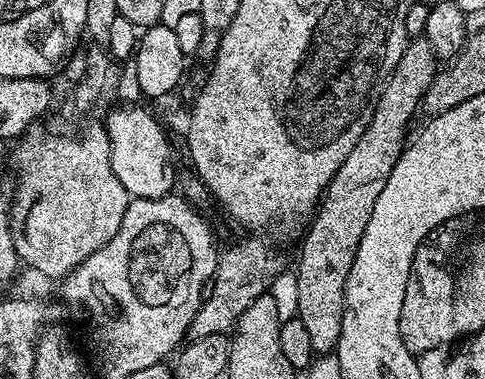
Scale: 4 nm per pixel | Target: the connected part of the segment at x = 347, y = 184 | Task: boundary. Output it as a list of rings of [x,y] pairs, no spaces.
[[[423,37],[409,38],[406,49],[402,53],[402,57],[398,57],[398,65],[394,65],[394,69],[390,73],[390,77],[386,81],[386,85],[382,89],[382,93],[378,97],[378,105],[374,105],[374,117],[370,117],[370,125],[366,125],[366,129],[362,133],[362,137],[358,137],[358,145],[354,145],[354,149],[350,149],[350,157],[346,157],[346,161],[342,161],[342,165],[338,169],[338,173],[334,173],[334,177],[329,181],[328,186],[324,188],[323,196],[315,208],[314,214],[311,216],[312,228],[304,235],[304,244],[300,247],[300,264],[296,267],[296,311],[295,314],[302,321],[302,325],[306,325],[306,329],[310,336],[310,345],[313,352],[316,353],[332,353],[336,350],[336,343],[340,339],[342,333],[342,317],[344,316],[344,298],[346,297],[346,281],[350,277],[350,269],[354,265],[354,257],[358,253],[358,245],[362,245],[362,233],[366,233],[366,225],[370,225],[370,213],[374,213],[374,201],[378,201],[378,196],[382,194],[382,189],[386,189],[386,181],[390,177],[390,173],[394,169],[394,165],[400,160],[400,154],[406,146],[406,138],[404,134],[408,131],[408,126],[412,123],[412,118],[417,118],[420,110],[420,102],[426,93],[426,89],[430,89],[430,85],[434,81],[438,70],[438,60],[434,49],[430,49],[430,41]]]

